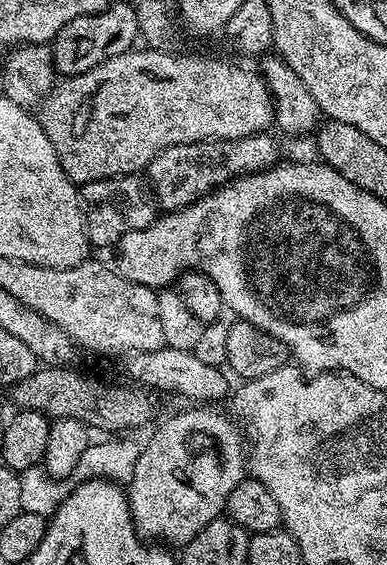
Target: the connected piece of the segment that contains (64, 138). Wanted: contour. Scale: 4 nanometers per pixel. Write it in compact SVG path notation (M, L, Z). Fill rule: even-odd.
M134 48L119 56L111 56L111 60L103 60L103 64L95 64L95 68L87 68L87 72L82 74L62 77L49 91L49 95L39 103L39 111L41 110L39 121L43 132L47 134L47 140L51 140L51 148L55 148L63 172L67 172L67 176L74 184L121 178L125 174L137 174L148 168L151 160L155 160L155 156L159 156L159 152L172 146L210 140L218 142L219 140L246 138L252 134L268 131L274 125L273 98L269 94L267 84L256 69L244 70L241 66L232 66L231 63L220 62L217 58L200 58L197 54L168 54L170 51L165 48L141 49Z

